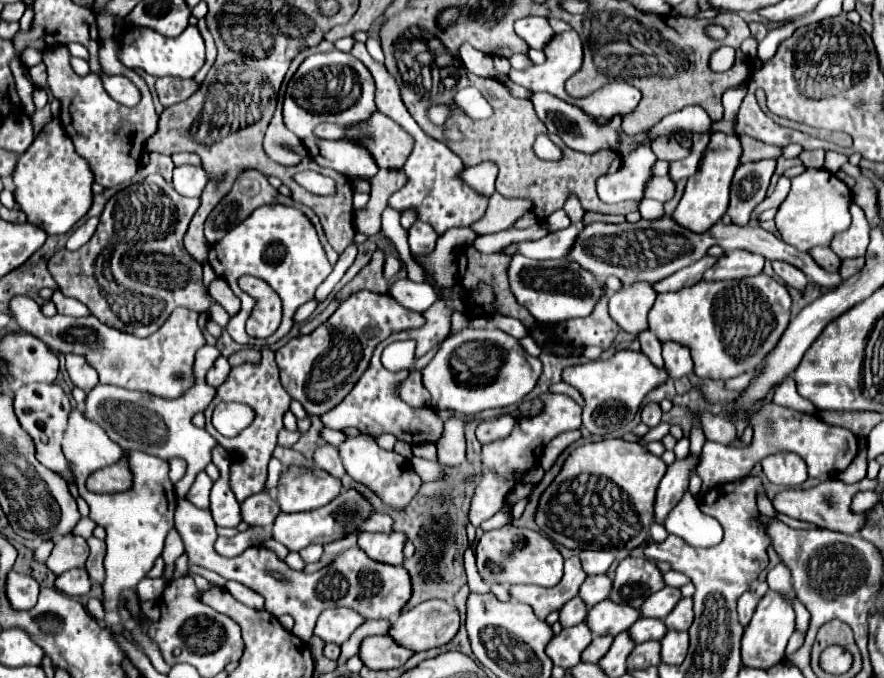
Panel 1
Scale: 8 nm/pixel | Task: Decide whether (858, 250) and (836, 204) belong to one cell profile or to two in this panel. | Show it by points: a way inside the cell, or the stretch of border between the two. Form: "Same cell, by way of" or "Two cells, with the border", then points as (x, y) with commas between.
Two cells, with the border (830, 246), (832, 244), (832, 241), (834, 240), (834, 237), (838, 233), (847, 231), (850, 228), (852, 222), (850, 207), (854, 202)

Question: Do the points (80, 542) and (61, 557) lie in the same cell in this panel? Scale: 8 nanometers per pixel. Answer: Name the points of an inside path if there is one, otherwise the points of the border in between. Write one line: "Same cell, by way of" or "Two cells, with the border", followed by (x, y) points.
Same cell, by way of (76, 558)

